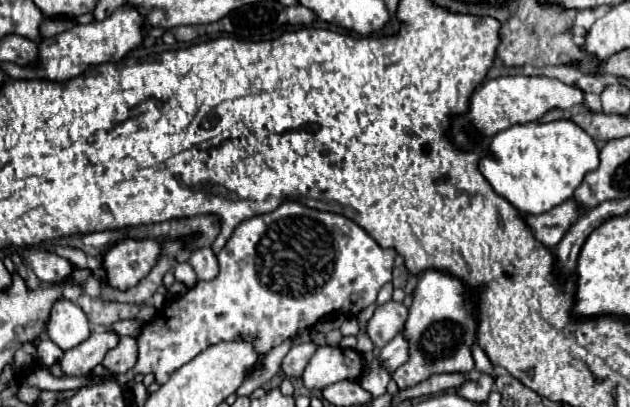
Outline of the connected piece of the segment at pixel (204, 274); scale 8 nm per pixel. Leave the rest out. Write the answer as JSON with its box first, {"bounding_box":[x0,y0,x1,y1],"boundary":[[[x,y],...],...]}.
{"bounding_box":[189,247,219,281],"boundary":[[[203,247],[203,249],[195,249],[189,257],[191,267],[197,273],[199,281],[211,281],[219,275],[219,263],[217,263],[217,255],[213,253],[211,247]]]}

